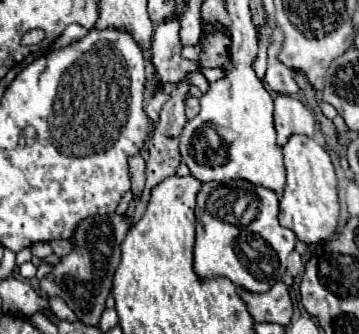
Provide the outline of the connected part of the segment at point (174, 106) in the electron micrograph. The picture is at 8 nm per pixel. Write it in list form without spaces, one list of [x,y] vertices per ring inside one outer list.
[[[193,73],[185,75],[185,79],[181,79],[181,81],[175,85],[175,89],[171,91],[169,101],[167,101],[167,103],[163,105],[163,109],[161,109],[159,123],[153,127],[153,133],[151,133],[151,137],[149,137],[149,141],[147,141],[147,147],[149,147],[147,171],[145,171],[147,183],[145,183],[145,189],[143,189],[143,195],[141,195],[141,199],[139,199],[139,203],[137,203],[137,207],[135,207],[133,221],[137,221],[137,219],[143,215],[151,189],[153,189],[157,183],[161,183],[165,177],[173,175],[173,173],[177,171],[179,163],[181,163],[181,155],[179,155],[179,147],[177,147],[177,145],[179,145],[179,133],[181,133],[183,125],[187,123],[187,117],[185,117],[185,97],[187,97],[187,93],[189,93],[189,89],[191,89],[191,81],[189,81],[191,75],[193,75]]]

